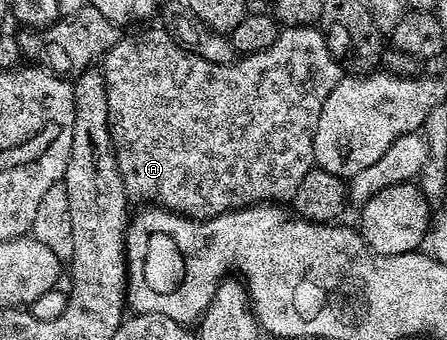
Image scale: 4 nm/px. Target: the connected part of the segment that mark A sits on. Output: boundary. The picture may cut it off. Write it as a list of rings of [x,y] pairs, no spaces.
[[[155,26],[155,28],[143,27],[141,30],[134,30],[131,36],[123,35],[117,42],[116,46],[112,46],[112,50],[108,50],[106,55],[100,61],[100,71],[104,78],[104,86],[106,87],[106,97],[108,98],[108,118],[110,119],[110,137],[112,138],[112,146],[114,147],[114,157],[116,158],[116,166],[120,170],[120,178],[124,184],[124,190],[127,197],[131,201],[146,200],[147,205],[157,206],[159,208],[168,208],[172,212],[181,212],[184,216],[192,216],[196,220],[209,220],[212,216],[219,216],[225,212],[232,212],[236,208],[251,208],[254,204],[269,204],[271,202],[282,202],[293,197],[296,186],[300,186],[300,182],[304,182],[304,174],[308,174],[311,168],[315,167],[314,163],[314,131],[316,130],[316,122],[320,122],[320,114],[324,110],[324,102],[328,102],[328,94],[343,78],[344,68],[340,63],[339,57],[328,46],[328,42],[324,38],[321,27],[318,26],[296,26],[295,28],[283,27],[278,33],[276,42],[272,42],[272,46],[268,46],[268,50],[260,50],[243,55],[241,58],[235,59],[232,64],[217,64],[216,62],[208,62],[204,58],[200,58],[196,54],[192,54],[188,50],[184,50],[181,44],[175,42],[174,39],[166,33],[165,28]]]

